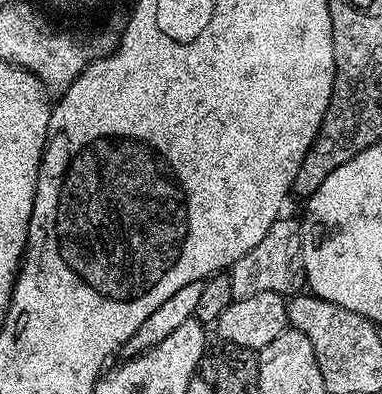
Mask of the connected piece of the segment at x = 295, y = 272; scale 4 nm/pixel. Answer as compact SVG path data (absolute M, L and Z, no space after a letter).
M281 216L270 232L266 232L266 236L262 236L262 240L258 240L258 244L254 244L254 248L250 248L250 252L246 252L246 256L242 256L242 260L235 262L227 271L233 299L249 298L258 292L295 295L305 285L304 261L300 255L301 233L302 226L297 219L295 222L288 216Z

